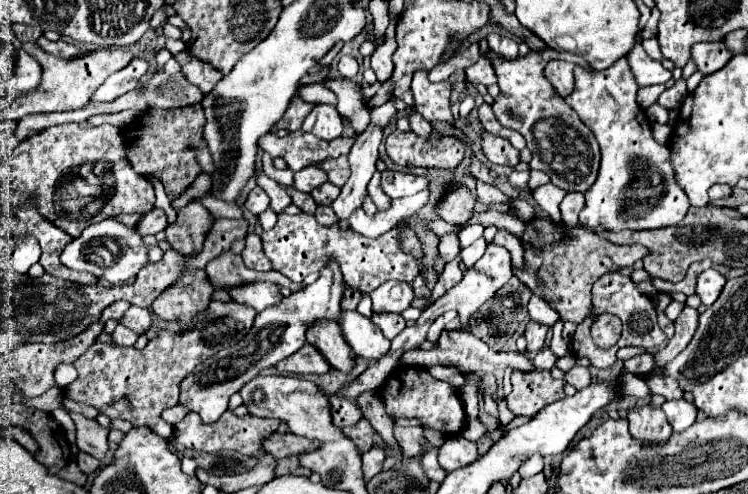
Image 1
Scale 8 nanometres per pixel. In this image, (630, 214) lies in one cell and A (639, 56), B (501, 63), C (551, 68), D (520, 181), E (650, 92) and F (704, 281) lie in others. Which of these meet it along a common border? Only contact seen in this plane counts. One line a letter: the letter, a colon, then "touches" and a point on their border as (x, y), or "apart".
A: touches (631, 72)
B: touches (593, 135)
C: touches (573, 81)
D: apart
E: touches (637, 100)
F: apart

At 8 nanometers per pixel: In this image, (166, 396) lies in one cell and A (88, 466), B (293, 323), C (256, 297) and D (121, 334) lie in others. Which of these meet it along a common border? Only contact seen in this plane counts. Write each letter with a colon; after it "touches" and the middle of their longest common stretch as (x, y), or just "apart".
A: apart
B: touches (211, 356)
C: touches (245, 305)
D: touches (123, 344)

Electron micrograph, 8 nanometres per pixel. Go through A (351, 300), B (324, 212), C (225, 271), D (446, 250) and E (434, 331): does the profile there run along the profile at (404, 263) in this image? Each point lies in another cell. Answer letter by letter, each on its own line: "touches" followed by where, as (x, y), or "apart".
A: touches (357, 288)
B: touches (321, 224)
C: touches (286, 276)
D: apart
E: apart

